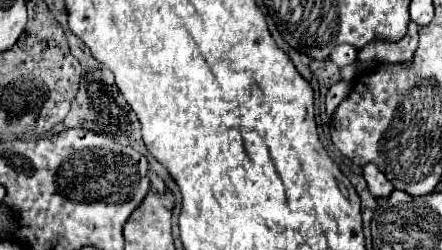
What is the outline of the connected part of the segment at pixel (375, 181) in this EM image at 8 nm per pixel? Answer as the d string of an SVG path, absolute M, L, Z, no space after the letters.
M365 164L363 166L363 178L367 180L369 192L375 198L387 198L393 192L393 184L385 178L383 172L379 172L379 168L375 164Z

